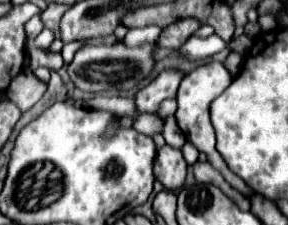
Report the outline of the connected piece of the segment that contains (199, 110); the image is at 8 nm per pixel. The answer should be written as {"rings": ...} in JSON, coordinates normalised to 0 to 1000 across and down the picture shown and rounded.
{"rings":[[[719,276],[719,284],[684,293],[663,329],[649,329],[649,338],[635,347],[635,364],[628,364],[628,382],[622,382],[622,409],[615,409],[615,462],[622,462],[622,480],[611,489],[608,524],[622,569],[635,578],[642,613],[649,613],[691,676],[712,676],[712,684],[719,684],[726,720],[767,764],[767,782],[774,782],[795,818],[809,818],[816,844],[830,844],[837,862],[878,862],[878,853],[865,844],[865,827],[858,827],[830,782],[816,782],[816,773],[788,747],[781,711],[767,702],[767,684],[760,684],[753,658],[747,658],[747,578],[740,578],[729,538],[729,462],[795,373],[802,373],[802,338],[795,338],[795,320],[781,311],[781,293],[774,293],[767,276]]]}

